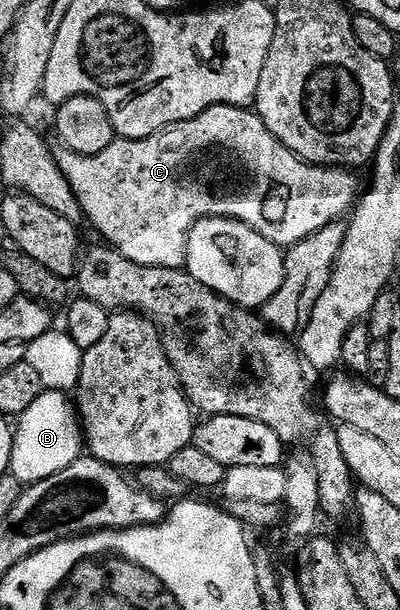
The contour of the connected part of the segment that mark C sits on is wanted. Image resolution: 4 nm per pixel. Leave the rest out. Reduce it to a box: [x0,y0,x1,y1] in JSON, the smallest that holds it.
[54,107,360,268]

